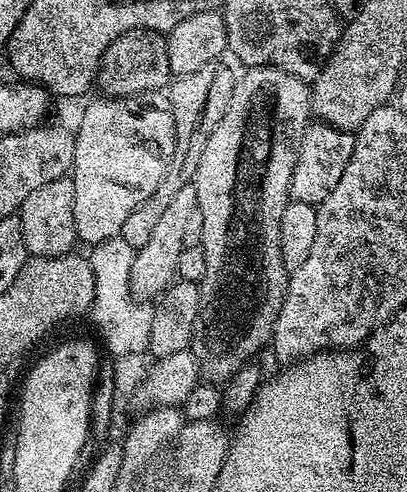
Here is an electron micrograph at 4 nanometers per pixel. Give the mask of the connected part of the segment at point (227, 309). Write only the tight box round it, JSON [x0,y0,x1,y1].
[191,65,311,385]

